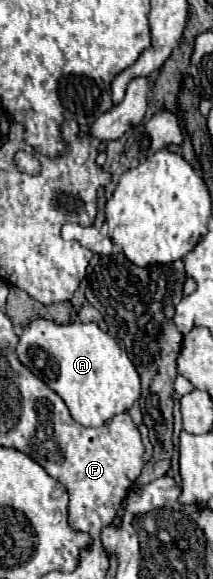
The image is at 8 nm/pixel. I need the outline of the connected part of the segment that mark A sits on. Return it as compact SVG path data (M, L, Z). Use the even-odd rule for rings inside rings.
M35 319L23 329L17 357L65 401L71 417L81 425L101 427L111 417L129 411L141 395L139 375L131 359L95 323L57 325L47 319Z

